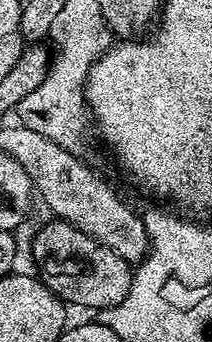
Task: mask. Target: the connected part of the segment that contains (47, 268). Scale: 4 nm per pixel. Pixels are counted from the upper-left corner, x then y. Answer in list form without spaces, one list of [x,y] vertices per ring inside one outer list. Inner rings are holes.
[[[59,219],[49,220],[32,237],[35,272],[44,286],[69,306],[81,305],[84,309],[99,311],[113,309],[122,303],[122,299],[130,295],[133,266],[110,251],[109,247],[74,228],[71,223]]]

